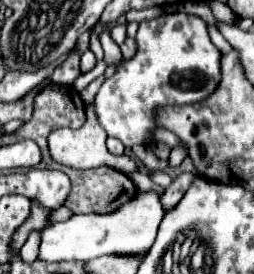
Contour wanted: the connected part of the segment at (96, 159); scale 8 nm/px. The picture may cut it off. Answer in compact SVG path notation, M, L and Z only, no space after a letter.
M86 106L86 124L78 130L72 128L60 128L54 130L48 138L48 146L50 146L50 154L56 162L70 166L70 168L98 168L98 166L110 166L122 172L132 172L136 170L136 162L124 154L124 156L112 156L106 148L106 132L102 130L102 126L98 126L98 116L94 114L94 106Z

